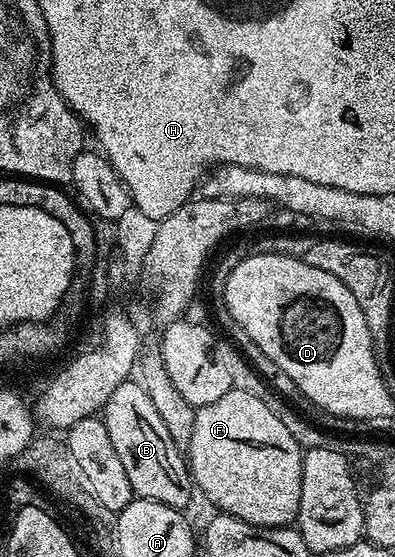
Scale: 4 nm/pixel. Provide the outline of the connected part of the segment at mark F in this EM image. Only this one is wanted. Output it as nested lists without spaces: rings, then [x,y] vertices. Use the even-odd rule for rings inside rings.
[[[232,389],[225,393],[225,397],[217,397],[217,401],[213,401],[209,405],[205,405],[196,410],[195,420],[193,421],[193,437],[191,438],[189,448],[191,478],[194,486],[198,490],[200,487],[203,490],[204,497],[215,506],[215,509],[222,512],[222,514],[237,517],[241,521],[253,524],[254,527],[285,527],[294,524],[299,514],[303,452],[304,448],[300,447],[297,441],[293,441],[293,433],[289,433],[289,429],[285,429],[283,422],[271,412],[269,405],[265,405],[265,401],[261,401],[261,397],[257,397],[254,393],[245,393],[244,391]]]

